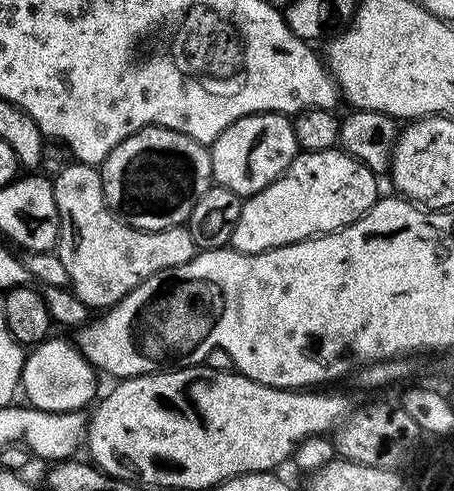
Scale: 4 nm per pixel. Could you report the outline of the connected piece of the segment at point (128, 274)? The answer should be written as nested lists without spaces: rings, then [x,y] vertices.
[[[76,161],[69,165],[52,178],[59,216],[56,253],[64,264],[69,289],[86,306],[115,306],[148,276],[188,264],[194,258],[196,247],[185,225],[170,224],[165,228],[128,225],[106,202],[101,169]]]

